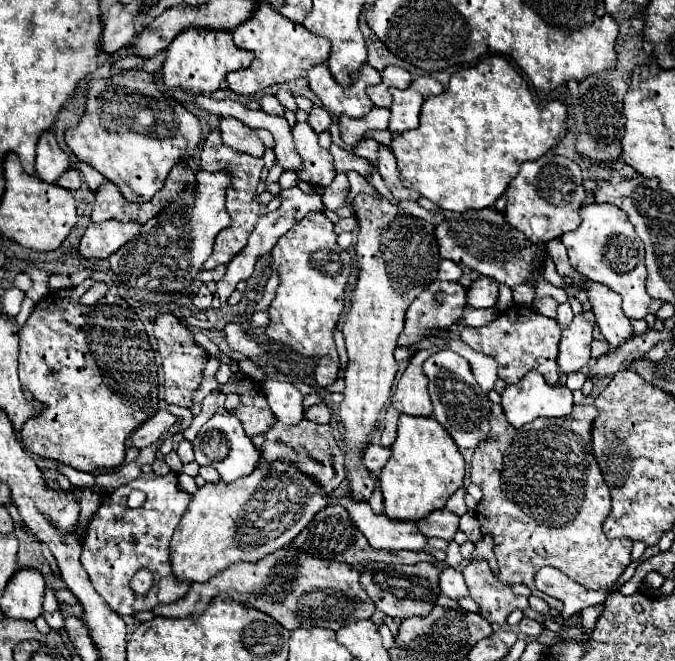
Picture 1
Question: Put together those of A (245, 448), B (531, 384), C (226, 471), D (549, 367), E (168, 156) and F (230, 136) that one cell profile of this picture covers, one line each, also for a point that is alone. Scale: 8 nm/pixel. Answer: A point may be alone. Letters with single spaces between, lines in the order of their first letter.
A C
B
D
E
F

